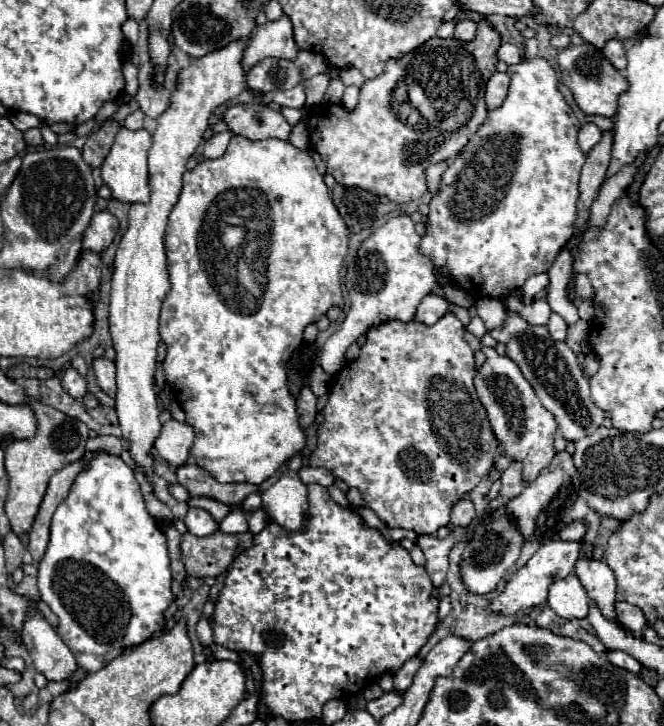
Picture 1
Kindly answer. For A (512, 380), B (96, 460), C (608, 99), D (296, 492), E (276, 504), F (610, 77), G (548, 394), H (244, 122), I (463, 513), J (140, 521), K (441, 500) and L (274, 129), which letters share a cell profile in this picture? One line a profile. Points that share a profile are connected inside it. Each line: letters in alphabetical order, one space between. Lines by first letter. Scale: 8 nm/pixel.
A
B J
C F
D E
G
H L
I
K

